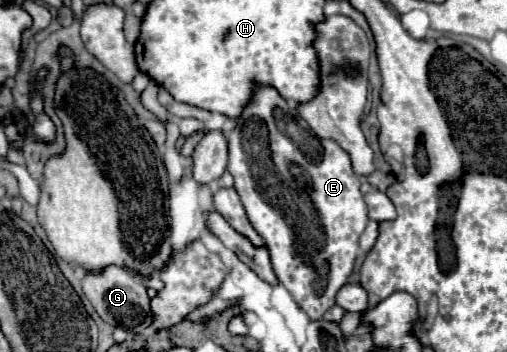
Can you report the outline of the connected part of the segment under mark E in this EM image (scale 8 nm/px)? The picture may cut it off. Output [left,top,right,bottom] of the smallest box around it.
[227,87,369,319]

